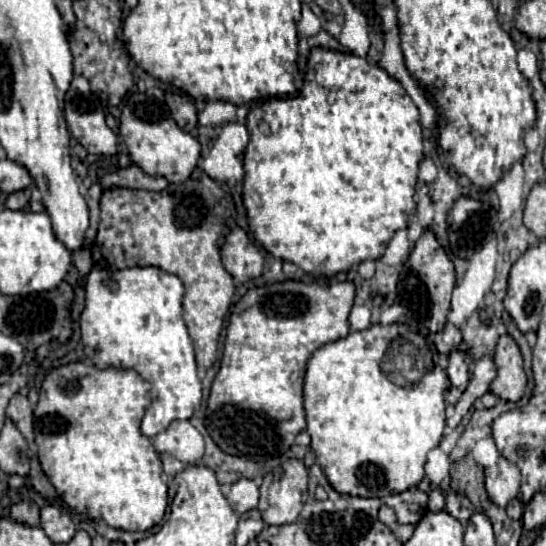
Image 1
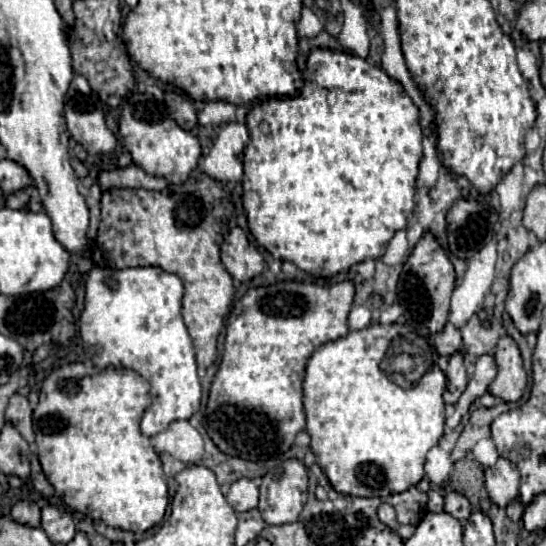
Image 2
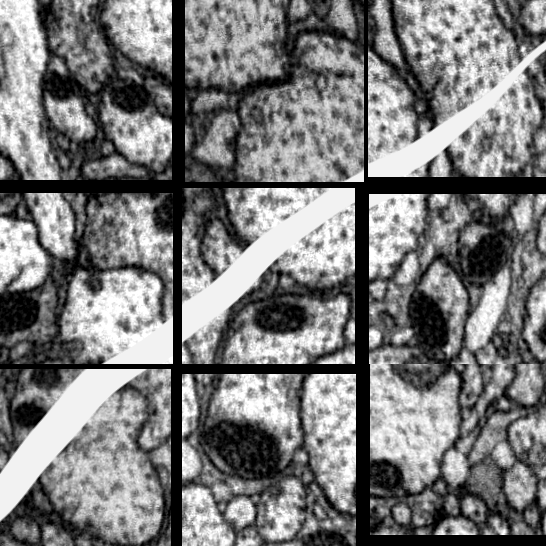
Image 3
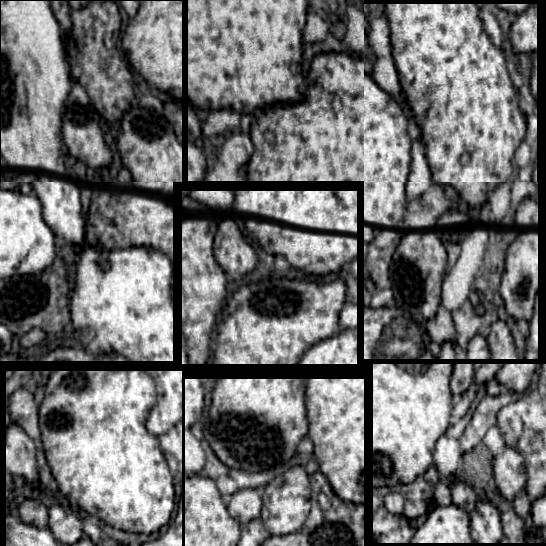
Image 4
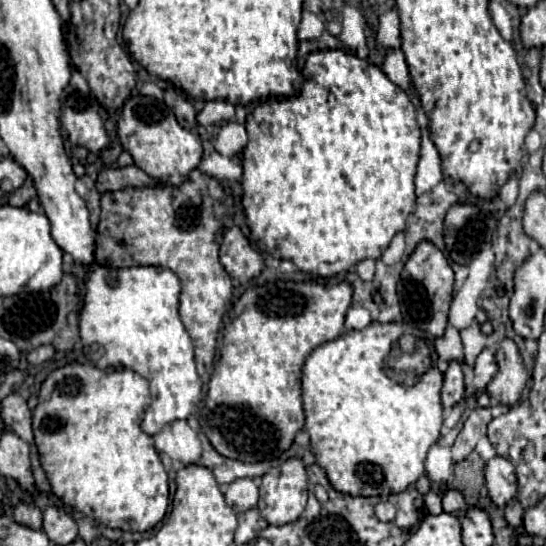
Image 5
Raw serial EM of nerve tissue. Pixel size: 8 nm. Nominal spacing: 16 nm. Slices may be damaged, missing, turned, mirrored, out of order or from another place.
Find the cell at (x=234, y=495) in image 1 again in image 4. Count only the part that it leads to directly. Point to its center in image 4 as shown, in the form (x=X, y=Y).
(x=246, y=506)

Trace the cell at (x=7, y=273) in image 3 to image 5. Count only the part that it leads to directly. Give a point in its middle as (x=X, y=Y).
(x=11, y=250)

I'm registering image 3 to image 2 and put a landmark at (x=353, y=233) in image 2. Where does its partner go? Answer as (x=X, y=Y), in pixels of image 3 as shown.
(x=350, y=245)

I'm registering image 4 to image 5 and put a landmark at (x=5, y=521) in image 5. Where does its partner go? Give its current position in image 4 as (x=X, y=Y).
(x=11, y=520)

